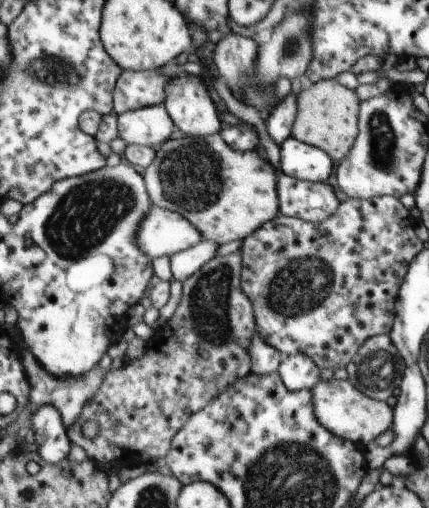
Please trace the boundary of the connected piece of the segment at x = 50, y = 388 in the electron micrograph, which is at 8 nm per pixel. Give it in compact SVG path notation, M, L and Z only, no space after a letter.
M21 349L20 356L30 382L31 413L33 414L41 405L51 404L60 412L62 421L67 427L70 427L81 416L83 407L95 398L101 383L105 380L106 371L100 369L98 364L89 372L76 377L56 377L39 364L29 349Z

